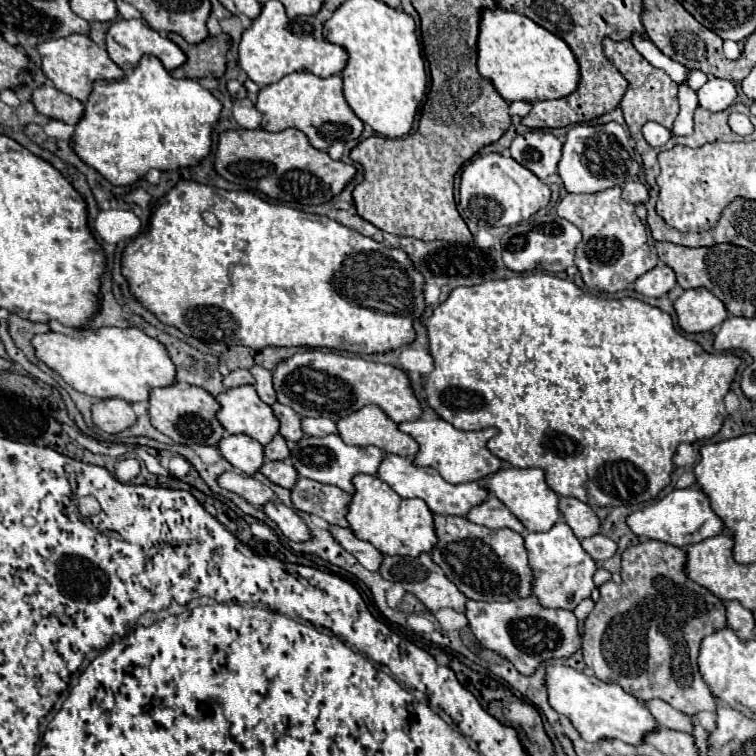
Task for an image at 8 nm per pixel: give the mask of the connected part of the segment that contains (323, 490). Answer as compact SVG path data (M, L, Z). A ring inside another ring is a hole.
M300 477L292 487L292 505L298 511L318 515L332 525L348 527L344 513L348 513L350 493L336 489L334 485L320 485L318 481Z

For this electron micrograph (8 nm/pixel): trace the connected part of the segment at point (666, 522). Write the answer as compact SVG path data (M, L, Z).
M698 487L670 491L660 501L630 513L626 517L626 525L638 537L664 541L664 543L670 543L674 547L688 547L688 545L698 543L702 539L714 537L714 535L722 533L722 529L724 529L724 523L720 521L720 517L716 517L712 513L712 507L708 505L708 497L704 497L702 489L698 489Z

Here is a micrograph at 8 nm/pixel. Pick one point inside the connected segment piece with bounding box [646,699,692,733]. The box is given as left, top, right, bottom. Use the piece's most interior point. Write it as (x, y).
(664, 715)

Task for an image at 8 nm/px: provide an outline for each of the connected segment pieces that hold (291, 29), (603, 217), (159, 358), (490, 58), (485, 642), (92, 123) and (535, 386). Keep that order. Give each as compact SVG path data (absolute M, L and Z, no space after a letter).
M266 1L264 3L262 13L252 21L252 27L248 27L244 31L240 47L238 47L238 65L240 65L240 69L248 75L248 79L252 79L260 87L272 85L272 83L280 81L284 75L290 75L290 73L296 73L296 71L308 71L316 77L338 75L344 69L346 61L348 61L348 55L340 45L332 45L332 43L324 41L322 23L316 17L300 15L300 17L294 17L294 19L288 19L280 1Z
M620 187L594 195L568 193L556 205L556 213L558 217L572 221L582 231L582 241L576 245L574 263L584 285L604 293L616 293L624 291L640 275L656 267L658 257L648 247L646 227L634 213L634 207L620 197Z
M136 327L74 329L72 335L48 331L32 337L32 347L36 357L56 371L72 389L98 399L120 397L130 403L148 401L150 389L172 385L176 377L176 369L172 361L168 361L164 345Z
M482 9L480 13L480 33L478 33L478 73L494 85L494 89L502 95L504 101L544 101L544 99L560 99L570 95L578 81L580 81L580 67L576 65L574 53L568 49L568 45L546 31L544 27L536 25L526 15L506 11L506 9Z
M532 597L516 599L508 603L466 601L466 619L484 649L490 649L506 657L520 673L528 675L542 661L570 657L582 643L576 629L576 617L572 611L540 609Z
M144 55L140 63L118 81L94 81L92 93L84 105L82 119L74 125L74 153L90 167L94 167L112 185L132 185L142 179L148 169L170 171L178 167L192 167L210 153L212 127L218 121L222 103L194 79L174 79L158 57Z
M548 273L516 275L500 281L486 281L472 287L456 287L450 291L448 299L438 305L432 315L424 321L428 331L428 351L434 359L434 371L424 375L424 391L428 405L460 431L474 431L496 427L498 435L488 441L488 451L500 461L512 467L538 467L544 471L546 485L564 497L574 497L590 507L616 507L616 505L640 505L652 501L668 483L674 471L672 457L680 443L694 443L700 439L714 437L728 411L724 407L724 397L730 391L730 383L736 375L740 359L732 353L706 353L698 343L682 337L674 325L672 317L658 307L650 307L632 297L609 299L584 293L572 281L558 279Z

